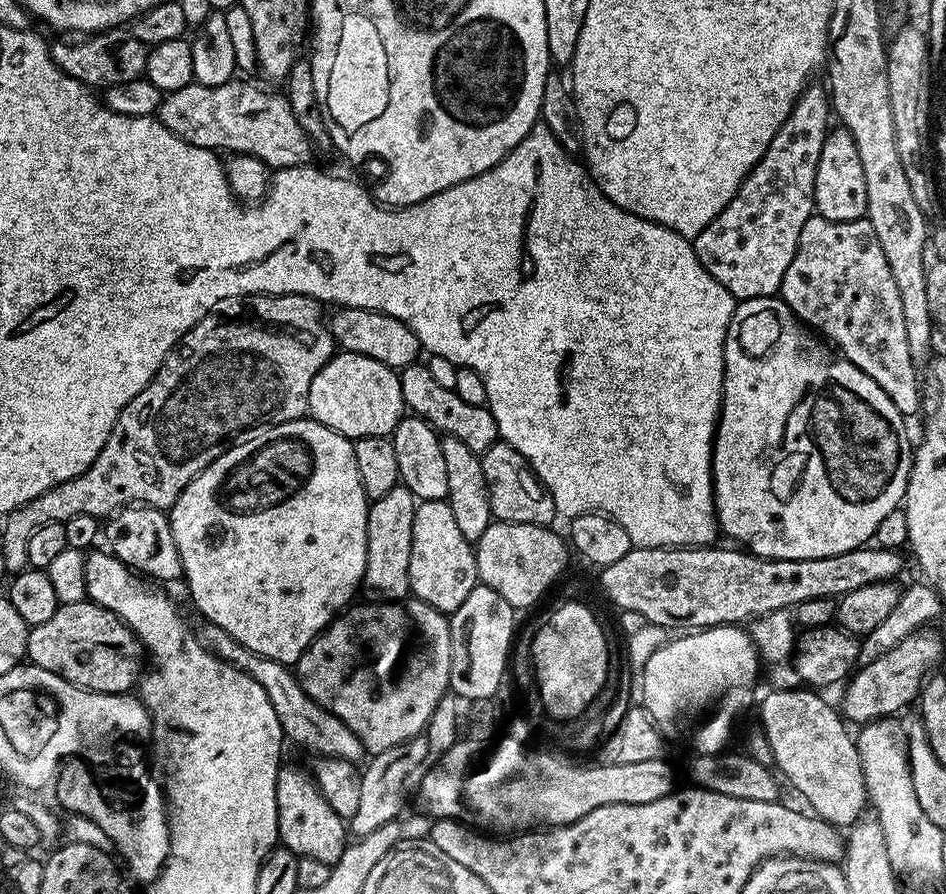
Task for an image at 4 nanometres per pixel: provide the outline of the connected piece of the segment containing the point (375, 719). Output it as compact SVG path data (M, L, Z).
M415 598L405 599L403 602L364 602L361 608L352 606L343 614L336 617L319 636L316 641L308 647L300 656L294 665L294 671L300 685L306 690L306 694L310 698L314 698L326 710L330 710L338 718L342 718L342 722L346 722L346 726L350 726L350 730L367 734L367 732L384 732L384 748L393 748L399 744L404 744L408 740L413 740L420 732L424 731L424 727L430 722L430 714L434 714L434 710L438 706L438 702L449 691L451 682L451 630L449 628L449 617L445 613L434 610L426 602Z

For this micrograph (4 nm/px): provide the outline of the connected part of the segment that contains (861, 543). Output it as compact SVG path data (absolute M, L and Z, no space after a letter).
M779 295L739 301L724 339L724 398L720 401L720 421L712 439L712 493L716 496L719 531L732 539L729 541L764 560L817 560L865 547L875 537L878 522L882 522L890 510L901 507L904 499L914 455L914 444L908 441L908 428L904 424L907 424L906 417L890 398L886 398L886 390L882 390L874 378L858 370L858 366L833 351L819 335L809 331Z

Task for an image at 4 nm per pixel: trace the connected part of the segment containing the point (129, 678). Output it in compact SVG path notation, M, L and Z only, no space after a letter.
M85 598L61 604L49 620L31 625L26 656L42 670L50 670L50 674L58 674L58 678L82 690L119 696L131 693L139 685L145 671L146 649L109 608Z

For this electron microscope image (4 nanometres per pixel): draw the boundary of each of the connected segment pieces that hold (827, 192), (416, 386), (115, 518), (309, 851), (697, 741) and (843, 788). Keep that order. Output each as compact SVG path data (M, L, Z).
M836 126L829 131L822 146L822 158L818 158L818 170L814 182L815 215L830 222L850 222L865 219L868 210L866 198L866 174L862 174L862 158L858 146L848 129Z
M417 362L406 366L399 369L398 375L405 409L413 416L421 416L430 427L436 429L437 433L458 438L458 442L470 446L470 450L477 454L490 450L490 446L494 446L500 440L498 422L492 409L487 406L470 406L470 402L462 402L462 398L458 398L453 388L434 382L427 363Z
M133 504L121 508L119 512L107 517L102 528L102 540L105 540L107 551L117 556L124 564L132 569L133 573L153 576L156 580L177 580L184 574L182 558L178 554L178 542L174 542L174 530L169 513L162 508L151 508L149 504Z
M281 767L276 775L276 805L278 805L278 840L296 856L318 858L318 862L337 864L346 847L346 824L322 798L315 783L296 768Z
M717 626L703 630L692 630L680 634L677 640L669 639L658 650L648 656L645 664L645 700L649 716L656 722L665 737L677 736L685 740L696 754L722 752L729 747L732 727L736 715L748 704L752 696L751 684L756 680L756 671L762 668L762 661L747 631L736 626Z
M804 686L772 690L760 704L759 727L772 751L775 771L792 783L793 790L815 815L844 830L865 811L868 787L853 733L848 733L849 725L820 696L819 691Z

